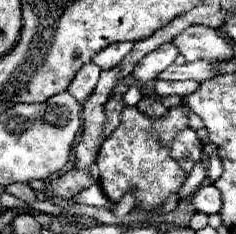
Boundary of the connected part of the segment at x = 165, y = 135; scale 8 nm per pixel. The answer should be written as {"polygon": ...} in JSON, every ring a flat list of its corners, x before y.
{"polygon":[[125,106,117,130,101,144,97,156,97,166,101,170,99,182,107,196,119,202,129,188,135,188,135,208,149,212,151,208,159,208,171,192,177,192,187,176,169,156,169,148,175,134,183,128,187,128,187,114,181,106,169,108,165,118,151,118,139,112,137,106]]}

